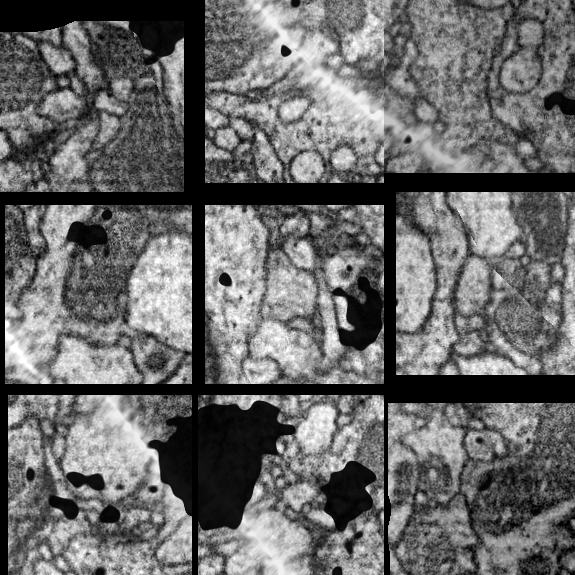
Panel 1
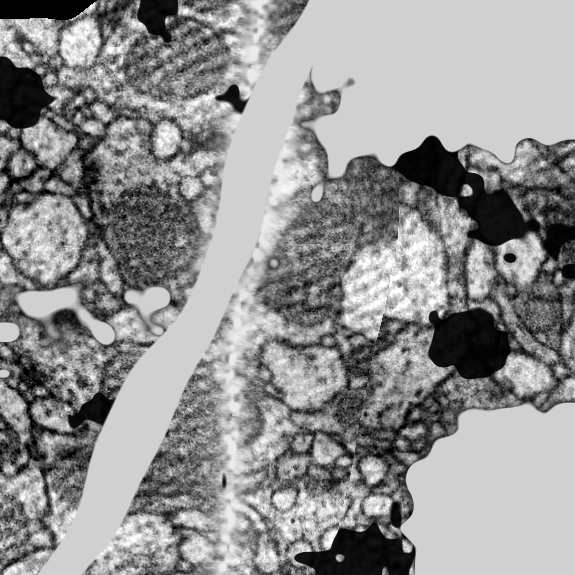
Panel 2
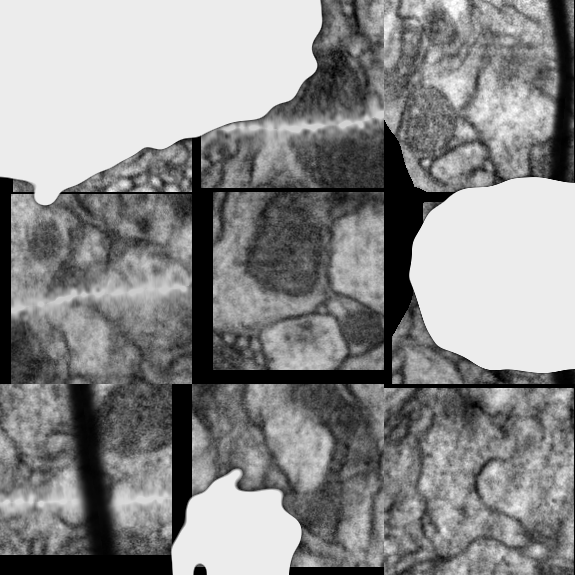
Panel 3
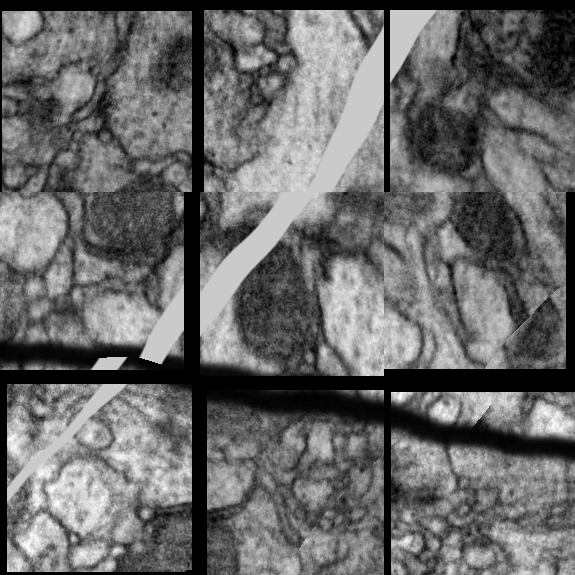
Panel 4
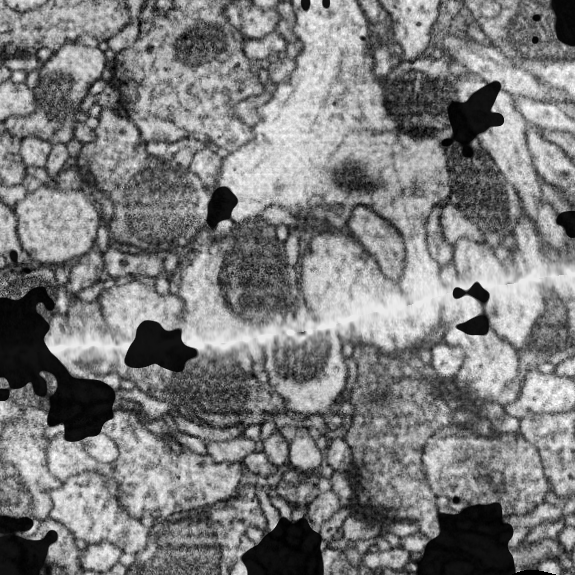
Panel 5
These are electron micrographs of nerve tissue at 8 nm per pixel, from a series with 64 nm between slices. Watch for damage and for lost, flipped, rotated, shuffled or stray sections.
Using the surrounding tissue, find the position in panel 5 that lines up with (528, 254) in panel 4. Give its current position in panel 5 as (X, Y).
(528, 229)

